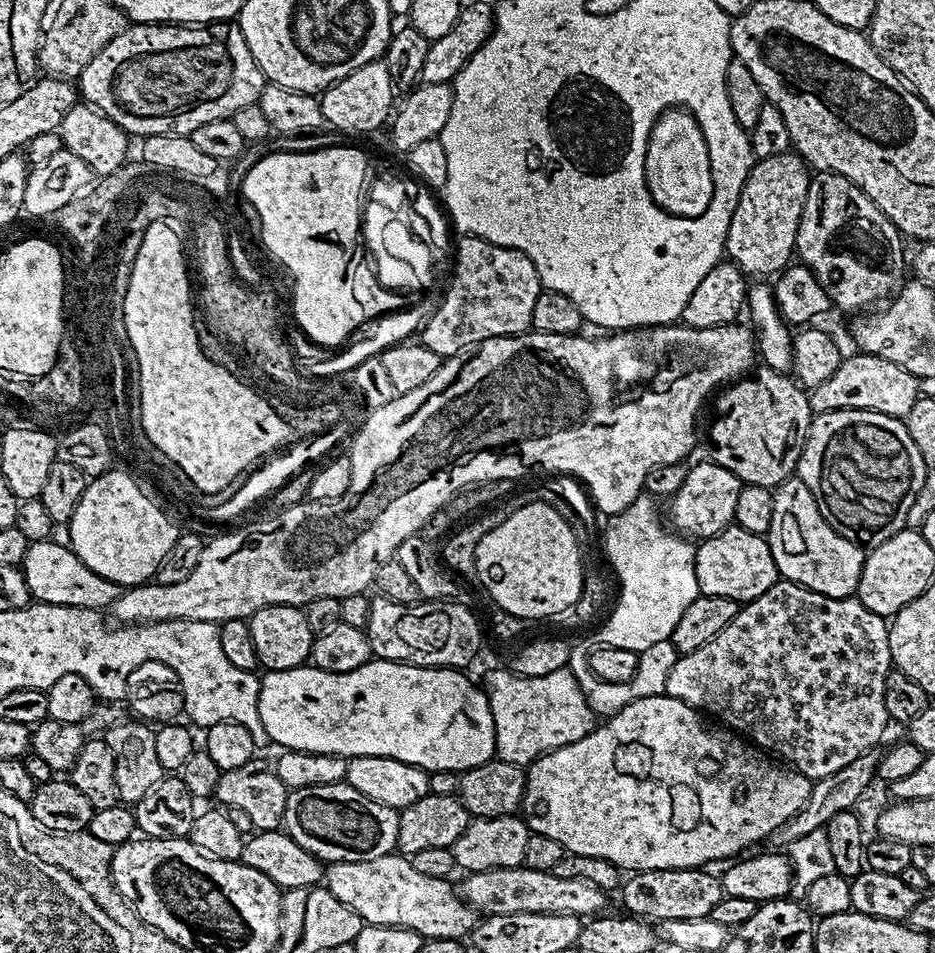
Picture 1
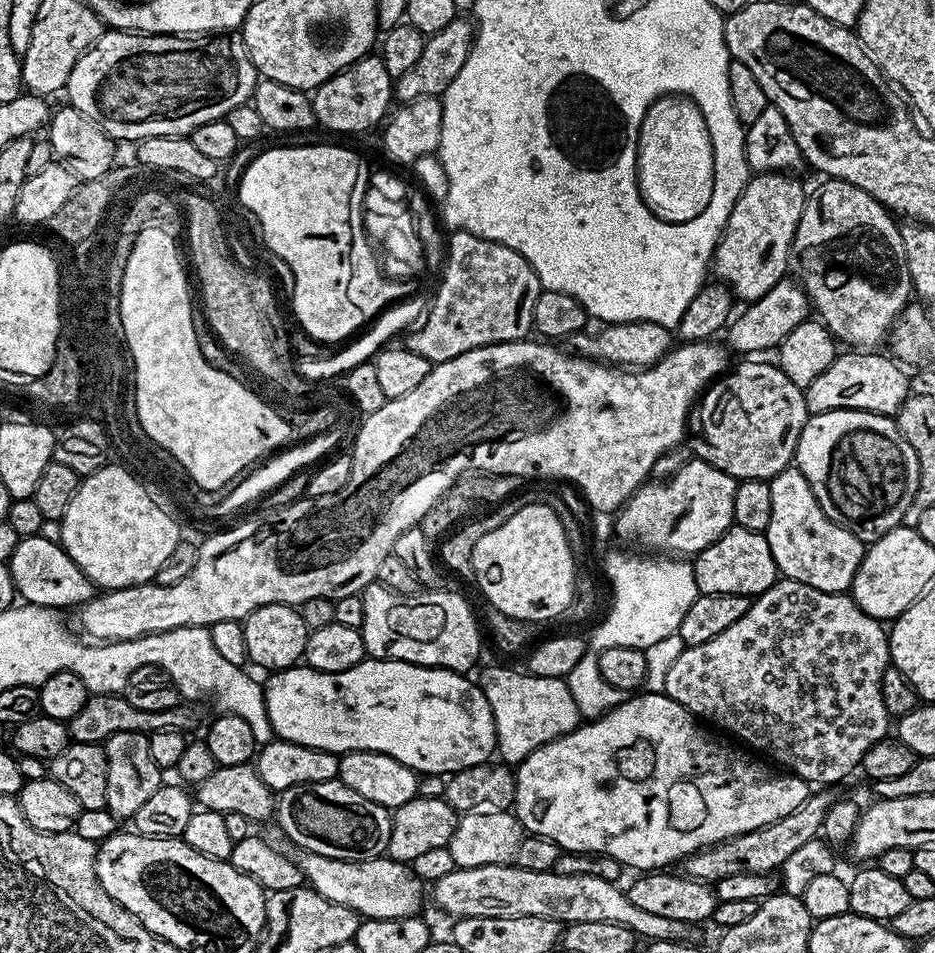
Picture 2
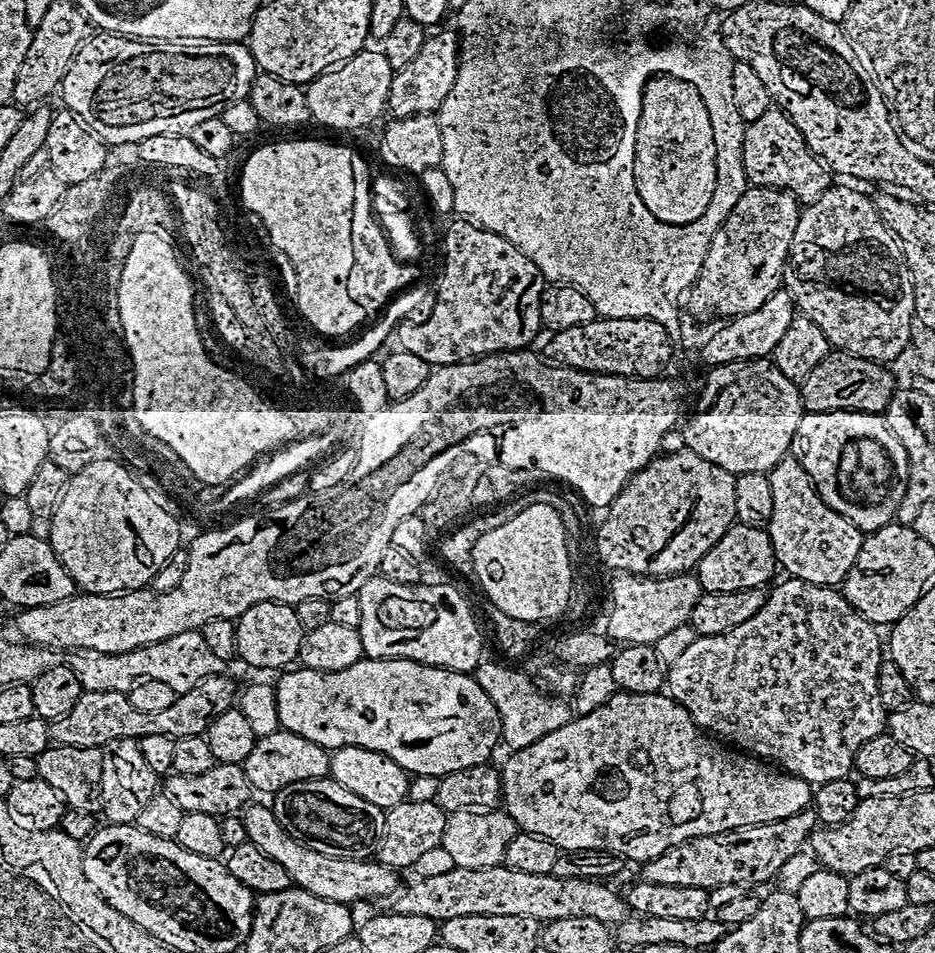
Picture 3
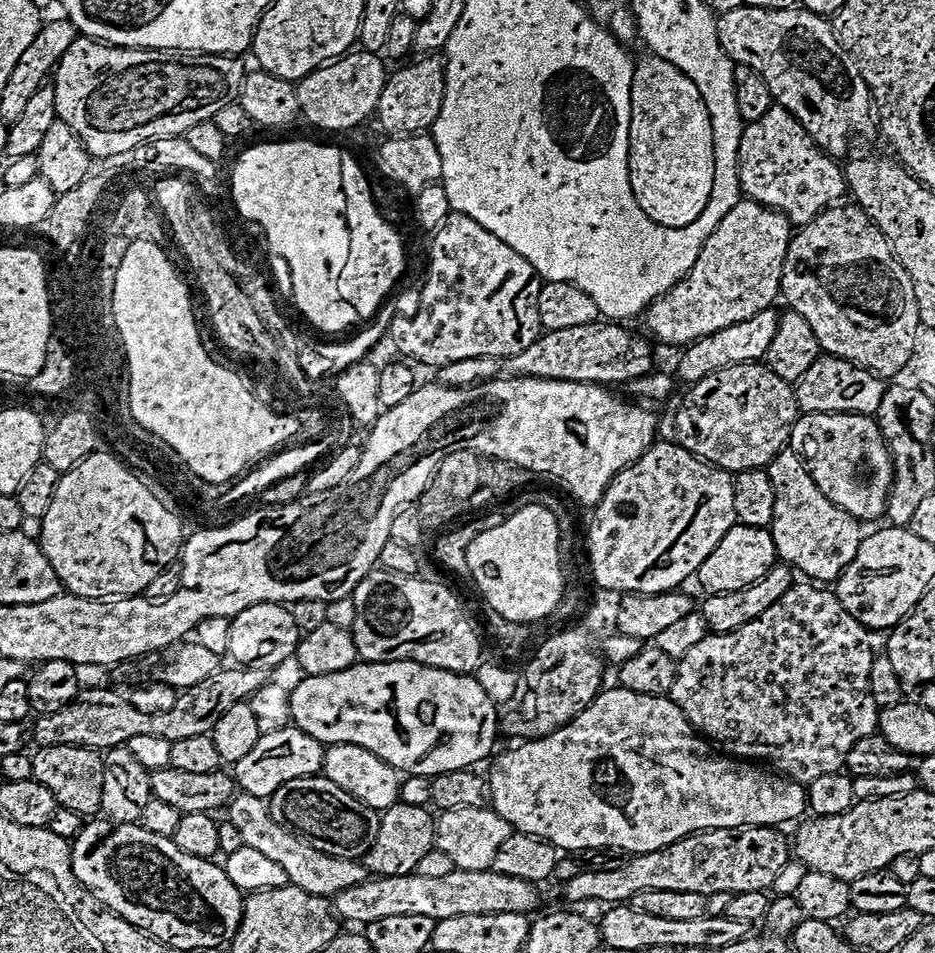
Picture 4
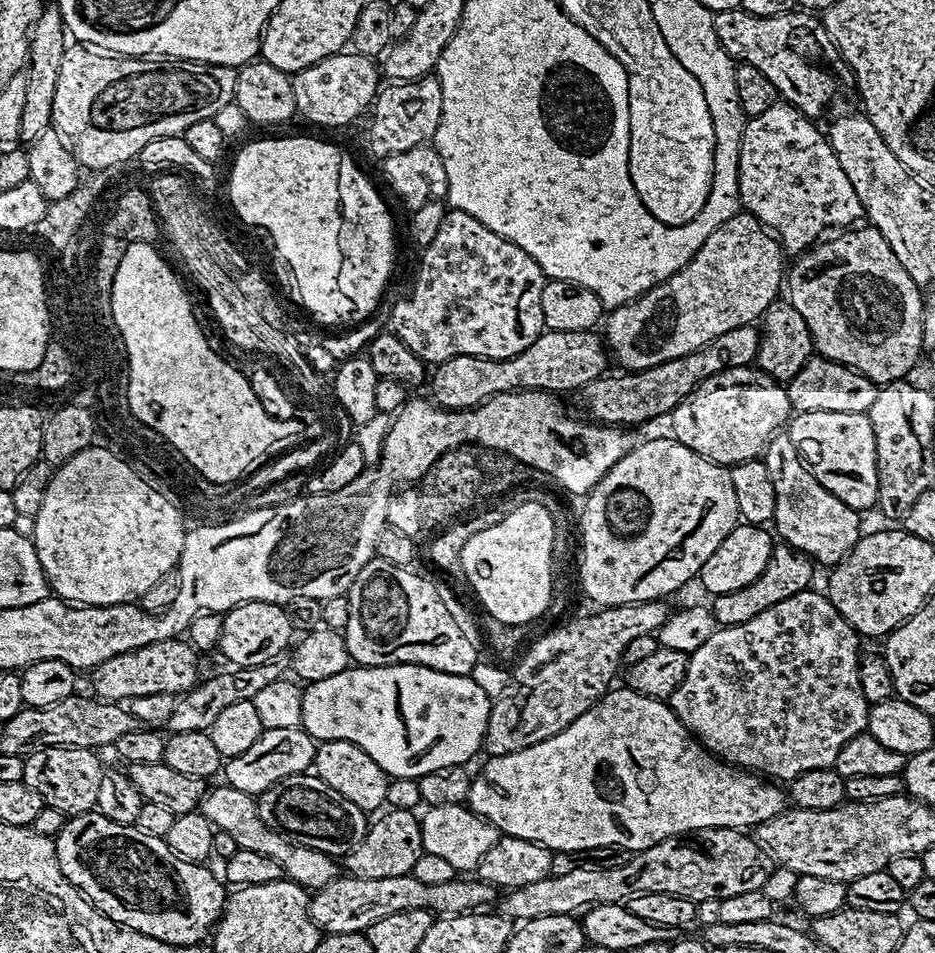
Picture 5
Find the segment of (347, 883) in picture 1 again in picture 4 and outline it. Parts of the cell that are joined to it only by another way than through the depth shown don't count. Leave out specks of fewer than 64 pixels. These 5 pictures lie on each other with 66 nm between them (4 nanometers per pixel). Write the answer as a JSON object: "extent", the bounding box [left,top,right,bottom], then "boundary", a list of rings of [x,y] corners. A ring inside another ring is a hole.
{"extent":[226,791,370,898],"boundary":[[[237,791],[232,801],[226,805],[226,818],[234,822],[234,827],[238,834],[242,834],[242,842],[246,846],[254,846],[254,850],[266,854],[266,858],[278,862],[278,866],[286,870],[288,882],[295,888],[301,888],[315,896],[335,898],[342,890],[350,890],[350,886],[369,879],[370,873],[359,859],[322,854],[322,850],[314,850],[314,846],[302,843],[297,836],[290,834],[290,830],[282,830],[282,826],[274,822],[265,797]]]}

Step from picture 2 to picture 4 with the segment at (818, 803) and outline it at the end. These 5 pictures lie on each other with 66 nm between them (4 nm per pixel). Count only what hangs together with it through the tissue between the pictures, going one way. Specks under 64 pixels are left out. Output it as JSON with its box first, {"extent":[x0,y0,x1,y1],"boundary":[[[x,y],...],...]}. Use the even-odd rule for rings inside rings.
{"extent":[564,824,790,906],"boundary":[[[748,824],[745,828],[707,828],[701,832],[692,832],[689,836],[670,842],[670,846],[649,852],[637,852],[629,855],[618,870],[598,870],[597,872],[579,872],[567,877],[564,883],[564,896],[569,905],[580,906],[583,900],[601,900],[601,905],[615,906],[631,901],[634,894],[642,890],[690,890],[690,894],[702,894],[707,898],[719,892],[734,893],[746,890],[763,892],[771,889],[774,878],[782,866],[790,859],[790,840],[783,836],[776,826]]]}

